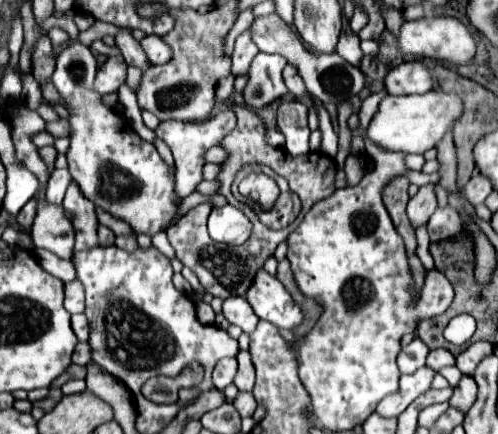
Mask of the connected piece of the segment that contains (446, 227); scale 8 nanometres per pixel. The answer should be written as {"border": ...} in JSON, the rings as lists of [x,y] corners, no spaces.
{"border":[[[451,206],[437,208],[427,224],[427,232],[431,236],[431,242],[445,240],[447,236],[455,236],[455,232],[459,232],[459,228],[461,228],[461,216]]]}

